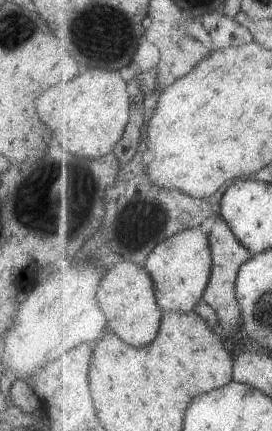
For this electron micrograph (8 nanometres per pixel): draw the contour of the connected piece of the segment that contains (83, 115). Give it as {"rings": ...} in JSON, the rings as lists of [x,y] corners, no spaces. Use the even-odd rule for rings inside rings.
{"rings":[[[88,68],[70,84],[56,84],[40,94],[36,98],[36,112],[51,130],[56,151],[99,159],[114,150],[117,142],[124,136],[131,117],[132,100],[126,92],[126,86],[128,82],[120,76],[120,72]],[[58,136],[68,136],[70,146],[62,146],[62,140],[58,140]]]}

